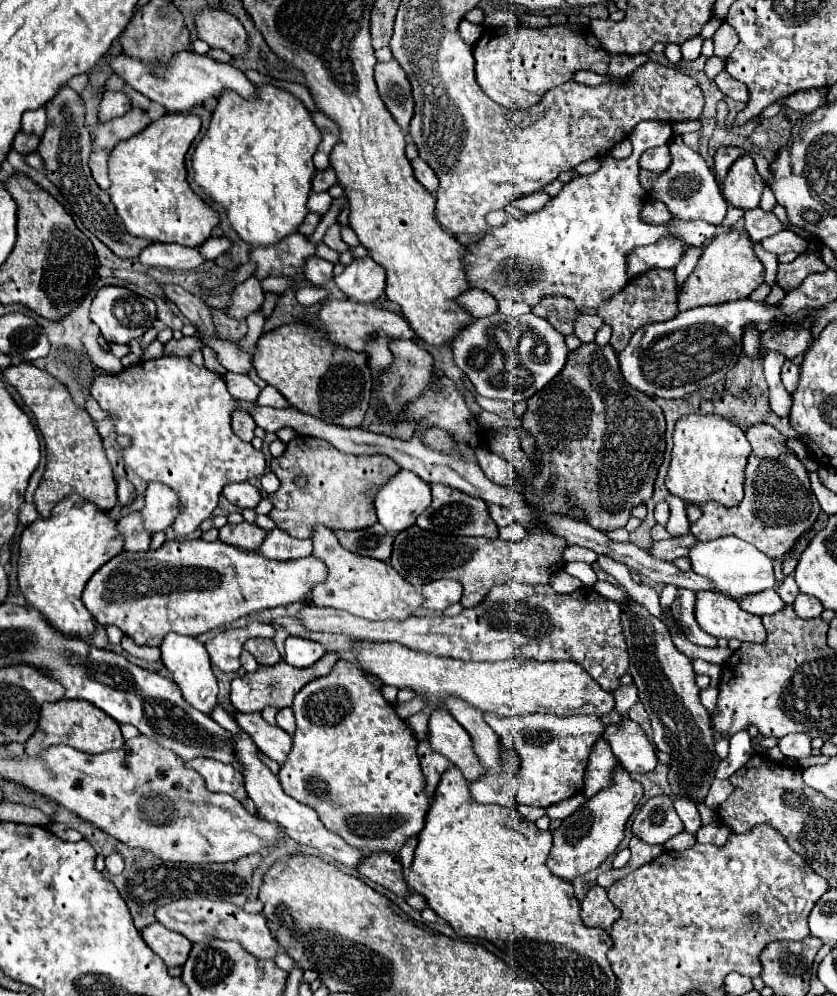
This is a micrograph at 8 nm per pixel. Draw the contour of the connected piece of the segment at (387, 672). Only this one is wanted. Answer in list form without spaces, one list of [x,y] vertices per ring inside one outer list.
[[[357,643],[357,663],[363,671],[379,677],[383,685],[397,689],[411,687],[419,695],[425,695],[429,707],[407,719],[417,739],[427,737],[429,715],[443,705],[443,699],[453,695],[461,697],[469,705],[485,711],[493,711],[501,717],[515,717],[527,713],[553,713],[559,717],[569,715],[597,715],[603,717],[613,711],[611,691],[601,689],[577,663],[571,661],[459,661],[449,657],[435,657],[421,651],[413,651],[399,643]]]

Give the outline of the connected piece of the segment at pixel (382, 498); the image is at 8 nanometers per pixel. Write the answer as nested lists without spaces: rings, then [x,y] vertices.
[[[399,471],[379,493],[375,499],[377,519],[379,523],[399,533],[411,525],[419,513],[423,513],[431,505],[431,489],[423,479],[417,479],[411,471]]]

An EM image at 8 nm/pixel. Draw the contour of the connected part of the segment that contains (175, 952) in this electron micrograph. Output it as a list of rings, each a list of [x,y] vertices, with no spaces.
[[[151,923],[141,931],[145,943],[165,961],[167,967],[181,967],[191,951],[191,941],[183,935],[169,931],[161,923]]]

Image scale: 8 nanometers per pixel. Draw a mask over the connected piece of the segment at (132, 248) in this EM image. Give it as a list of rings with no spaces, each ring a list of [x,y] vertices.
[[[63,85],[57,95],[45,105],[47,109],[47,129],[41,137],[39,155],[45,161],[47,177],[59,187],[59,191],[65,195],[65,199],[75,205],[77,203],[77,217],[83,221],[83,225],[97,235],[117,257],[137,257],[145,247],[153,245],[151,239],[141,239],[135,235],[129,235],[125,231],[125,225],[121,223],[121,217],[117,215],[109,195],[93,183],[91,171],[87,167],[87,159],[93,151],[91,147],[91,131],[85,125],[85,105],[77,91],[73,91],[69,85]]]

